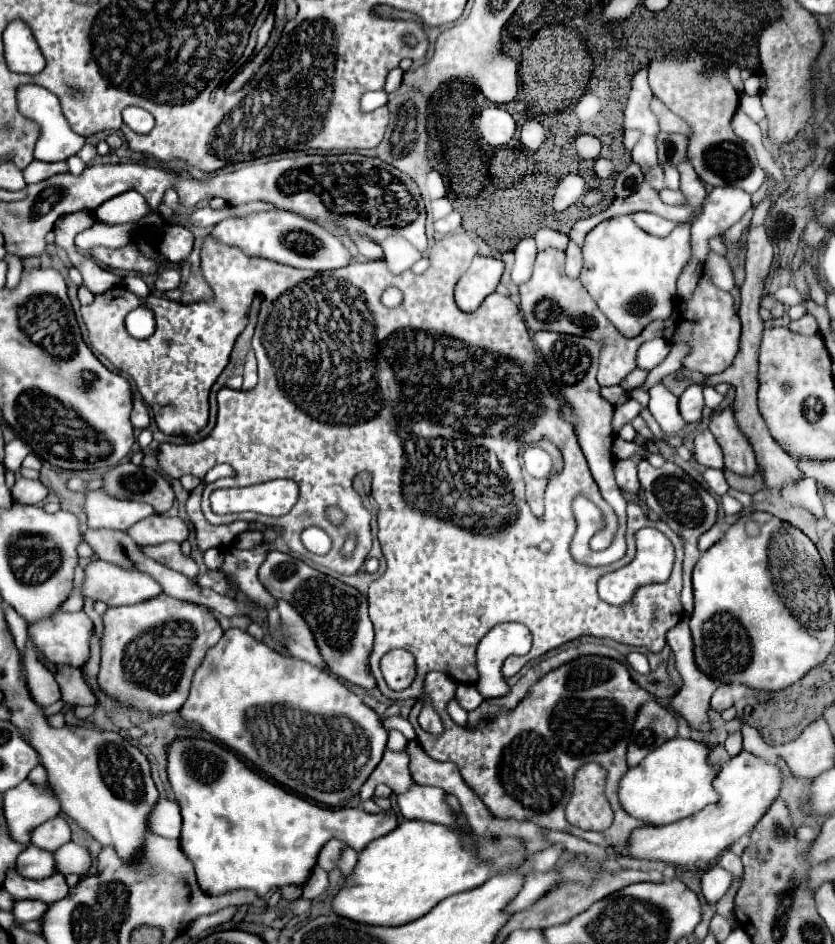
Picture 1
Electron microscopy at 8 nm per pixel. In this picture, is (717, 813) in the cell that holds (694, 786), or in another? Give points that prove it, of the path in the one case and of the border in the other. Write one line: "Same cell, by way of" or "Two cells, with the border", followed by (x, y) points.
Two cells, with the border (673, 822), (692, 816), (692, 814), (703, 810), (706, 806), (717, 804), (720, 801), (719, 792), (716, 792), (714, 785), (719, 769)

